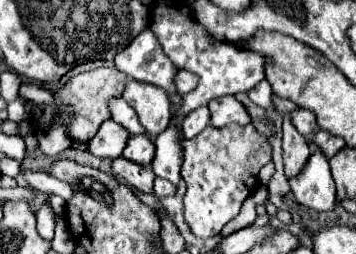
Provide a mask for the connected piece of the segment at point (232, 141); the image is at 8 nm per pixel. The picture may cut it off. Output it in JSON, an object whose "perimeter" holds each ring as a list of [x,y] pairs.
{"perimeter":[[[225,125],[223,129],[207,127],[191,141],[185,141],[185,163],[183,179],[187,183],[185,193],[185,221],[197,237],[219,235],[223,225],[237,217],[241,203],[259,187],[259,169],[271,161],[271,145],[265,135],[261,135],[253,125]]]}

